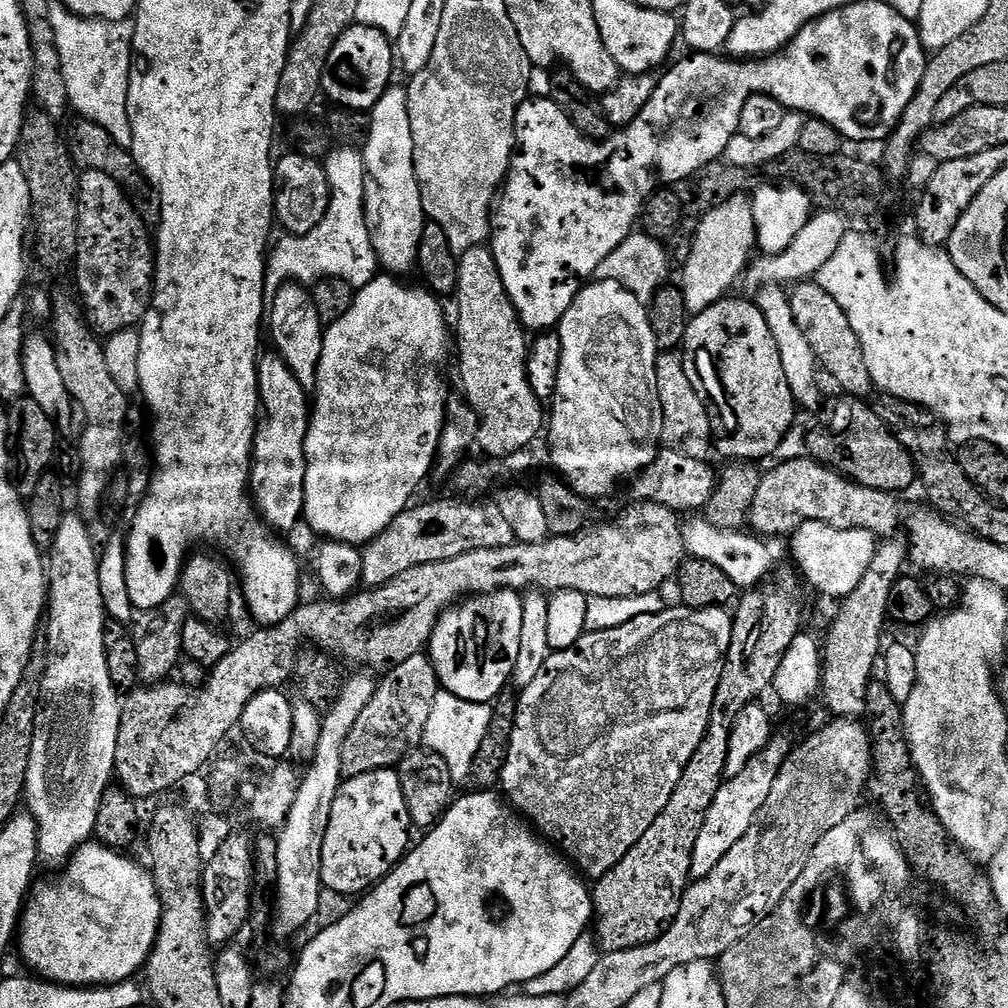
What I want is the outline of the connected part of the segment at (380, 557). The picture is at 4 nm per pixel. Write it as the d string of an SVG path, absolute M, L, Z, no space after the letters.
M456 499L460 500L432 500L429 504L409 506L378 534L378 538L363 545L364 584L369 589L380 588L398 578L398 574L414 570L414 566L458 558L458 554L470 550L494 550L517 543L514 529L502 514L499 503L471 504L468 501L471 499Z

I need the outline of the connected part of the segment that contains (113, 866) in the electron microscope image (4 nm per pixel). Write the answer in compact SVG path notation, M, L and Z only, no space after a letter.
M89 842L83 844L72 853L70 859L63 865L64 873L57 880L52 880L49 884L35 885L34 891L29 895L22 913L22 940L24 936L24 960L30 967L36 968L35 975L45 981L67 986L69 988L99 988L110 984L121 984L124 980L133 979L136 971L143 969L148 963L148 957L152 955L156 945L156 936L160 933L161 920L164 917L164 903L160 901L160 891L156 888L156 879L151 871L144 868L136 860L131 860L131 855L123 851L110 848L106 844L99 842Z

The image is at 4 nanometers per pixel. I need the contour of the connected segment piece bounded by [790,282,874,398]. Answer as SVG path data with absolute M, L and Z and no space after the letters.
M815 282L797 283L791 289L790 299L794 322L798 322L798 330L806 334L806 342L810 342L810 350L814 350L817 365L832 375L833 382L844 391L841 393L852 398L868 398L874 392L874 385L866 366L866 354L862 354L862 342L858 342L858 334L854 334L846 310L842 310L842 306L838 306L838 302Z

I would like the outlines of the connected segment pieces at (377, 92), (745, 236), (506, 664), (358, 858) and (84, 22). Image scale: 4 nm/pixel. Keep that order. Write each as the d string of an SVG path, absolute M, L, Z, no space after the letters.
M355 23L334 42L334 50L330 50L320 83L323 95L328 95L333 105L367 113L393 83L392 64L394 68L394 44L389 36L382 29Z
M737 194L731 196L726 202L719 204L717 208L708 208L705 216L701 218L700 225L696 228L696 237L692 240L692 253L688 256L688 261L684 264L684 284L682 291L684 301L689 313L695 314L714 306L719 300L725 299L728 292L743 277L750 264L752 248L757 247L756 223L754 222L754 210L752 201L747 195Z
M510 588L474 596L451 607L436 623L430 655L445 692L466 702L492 704L509 687L521 645L524 596Z
M383 768L366 774L349 776L343 781L334 798L334 810L330 810L330 822L322 846L322 878L325 889L340 896L356 896L367 893L380 883L409 851L408 832L413 831L412 819L406 810L406 794L402 794L400 773L396 768Z
M63 3L50 4L50 21L57 39L58 54L61 55L62 75L66 78L69 105L80 111L85 121L92 121L108 130L115 142L128 146L132 142L130 114L128 113L128 83L132 73L132 43L136 33L135 23L126 20L94 20L91 16L78 16L65 8Z

